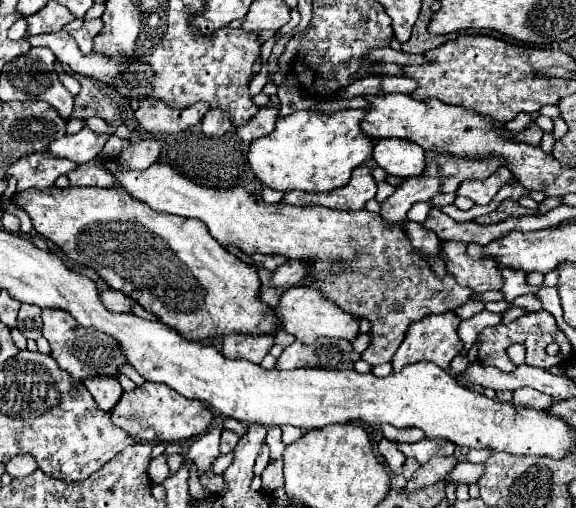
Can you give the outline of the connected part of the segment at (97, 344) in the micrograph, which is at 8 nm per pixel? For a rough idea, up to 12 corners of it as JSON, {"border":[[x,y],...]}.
{"border":[[43,310],[51,356],[75,380],[115,374],[119,344]]}

